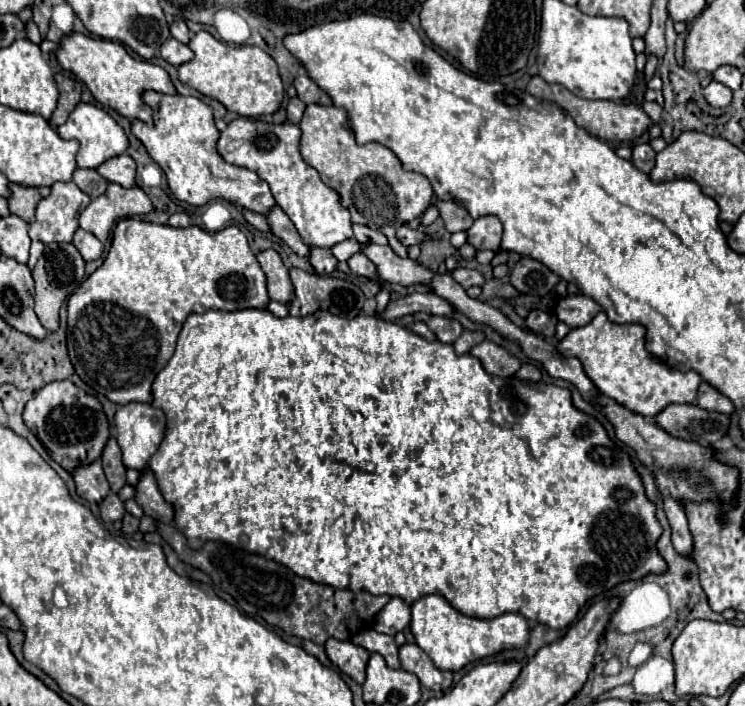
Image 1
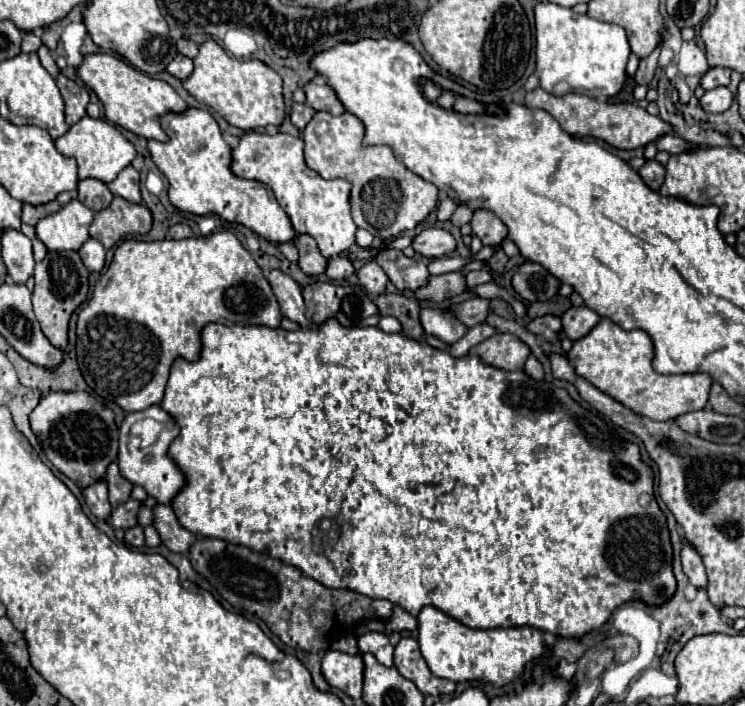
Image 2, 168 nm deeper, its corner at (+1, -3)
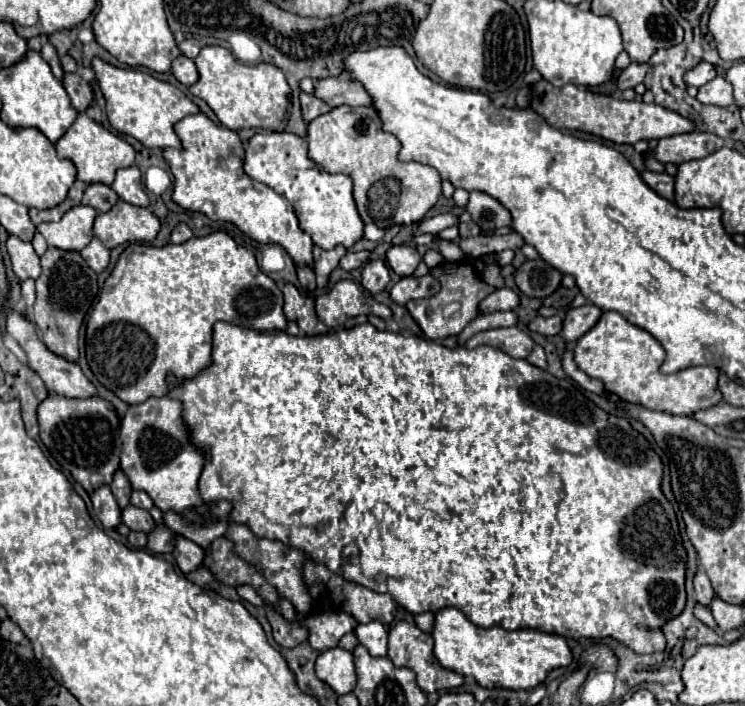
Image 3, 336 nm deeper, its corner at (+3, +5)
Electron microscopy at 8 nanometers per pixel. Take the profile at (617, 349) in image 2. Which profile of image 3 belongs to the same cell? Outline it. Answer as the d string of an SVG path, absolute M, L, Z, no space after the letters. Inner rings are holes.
M604 312L598 324L576 342L574 350L578 368L588 376L602 380L608 392L618 394L628 404L640 404L648 410L678 416L692 416L698 410L722 402L718 390L720 370L716 366L692 366L666 376L660 372L664 356L664 348L652 334L626 322L618 312Z

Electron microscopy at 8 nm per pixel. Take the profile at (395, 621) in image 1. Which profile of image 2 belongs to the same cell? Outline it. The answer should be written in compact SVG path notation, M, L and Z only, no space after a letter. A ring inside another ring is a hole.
M394 606L394 612L390 620L384 620L384 632L402 632L402 630L416 630L416 618L410 616L406 610L400 606Z

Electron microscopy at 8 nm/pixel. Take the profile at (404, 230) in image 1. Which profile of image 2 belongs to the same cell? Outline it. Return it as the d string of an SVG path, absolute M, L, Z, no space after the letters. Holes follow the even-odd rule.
M428 228L420 234L414 236L412 248L426 256L426 258L442 258L454 250L454 238L450 232L440 230L440 228Z

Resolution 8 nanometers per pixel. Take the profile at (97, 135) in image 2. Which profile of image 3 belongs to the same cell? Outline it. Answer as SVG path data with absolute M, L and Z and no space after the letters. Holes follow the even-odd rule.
M84 112L76 118L76 122L68 128L68 132L58 140L56 144L58 156L60 158L68 158L74 162L76 170L78 170L78 178L84 184L112 184L114 182L114 174L120 168L128 168L134 164L134 148L118 134L106 130L104 126L100 126L98 122L90 120Z

